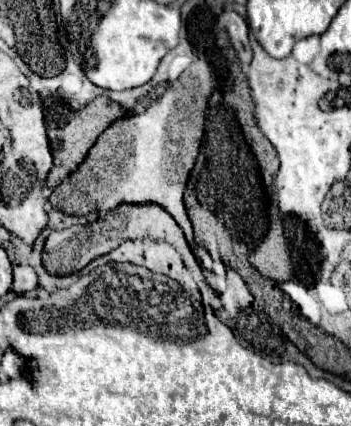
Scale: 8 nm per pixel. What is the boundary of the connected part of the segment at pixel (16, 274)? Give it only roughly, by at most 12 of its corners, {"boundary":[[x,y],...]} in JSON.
{"boundary":[[31,266],[13,268],[13,290],[25,294],[37,288]]}

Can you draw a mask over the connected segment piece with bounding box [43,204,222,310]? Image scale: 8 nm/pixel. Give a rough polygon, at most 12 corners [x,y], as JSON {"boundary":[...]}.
{"boundary":[[121,204],[105,218],[55,230],[43,266],[67,276],[123,240],[179,250],[203,304],[219,310],[181,228],[157,204]]}

